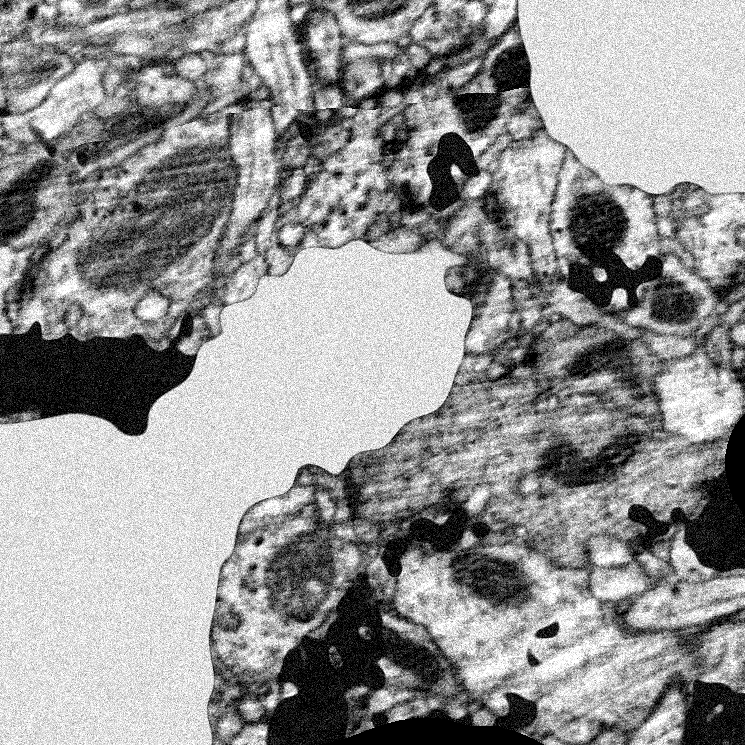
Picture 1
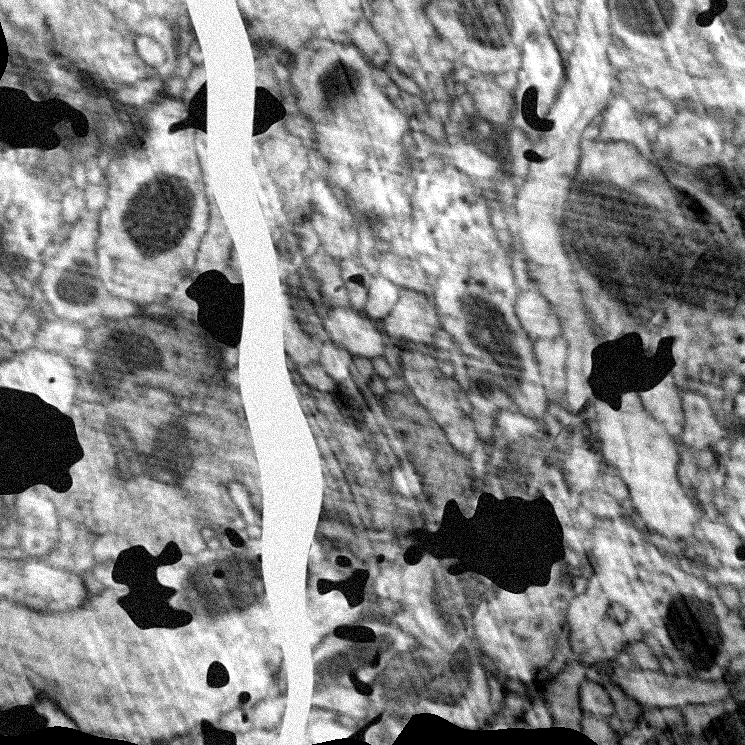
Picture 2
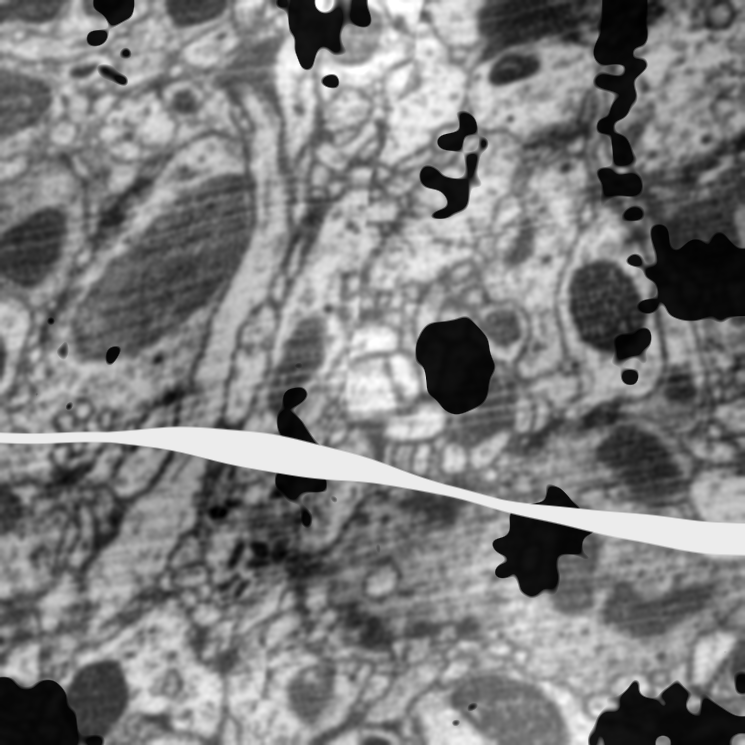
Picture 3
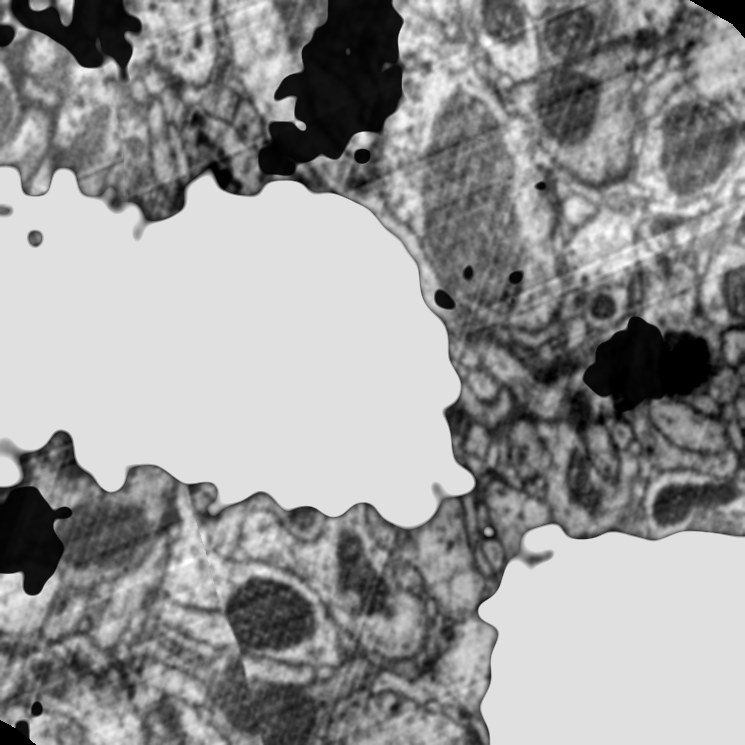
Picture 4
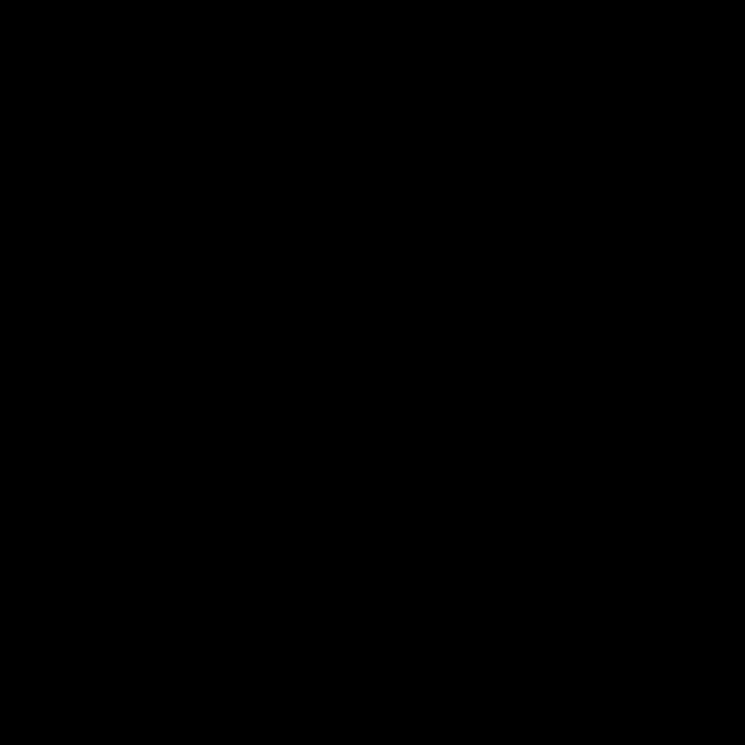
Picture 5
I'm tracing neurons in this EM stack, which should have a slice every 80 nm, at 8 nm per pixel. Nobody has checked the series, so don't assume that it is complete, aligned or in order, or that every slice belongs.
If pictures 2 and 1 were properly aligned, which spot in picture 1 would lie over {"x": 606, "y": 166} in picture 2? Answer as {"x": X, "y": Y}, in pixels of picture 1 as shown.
{"x": 200, "y": 132}

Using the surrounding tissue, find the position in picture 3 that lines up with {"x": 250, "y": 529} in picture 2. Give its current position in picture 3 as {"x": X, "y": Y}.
{"x": 477, "y": 643}

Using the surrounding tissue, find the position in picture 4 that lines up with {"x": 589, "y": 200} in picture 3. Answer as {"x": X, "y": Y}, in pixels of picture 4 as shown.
{"x": 365, "y": 648}

